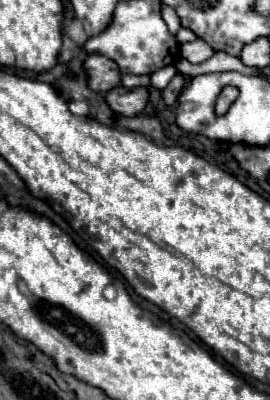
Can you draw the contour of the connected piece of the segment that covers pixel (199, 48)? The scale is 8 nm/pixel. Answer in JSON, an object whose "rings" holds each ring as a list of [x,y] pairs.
{"rings":[[[196,39],[192,43],[182,43],[180,45],[180,55],[184,59],[188,59],[190,63],[202,63],[202,61],[210,59],[212,53],[214,53],[214,49],[202,39]]]}

